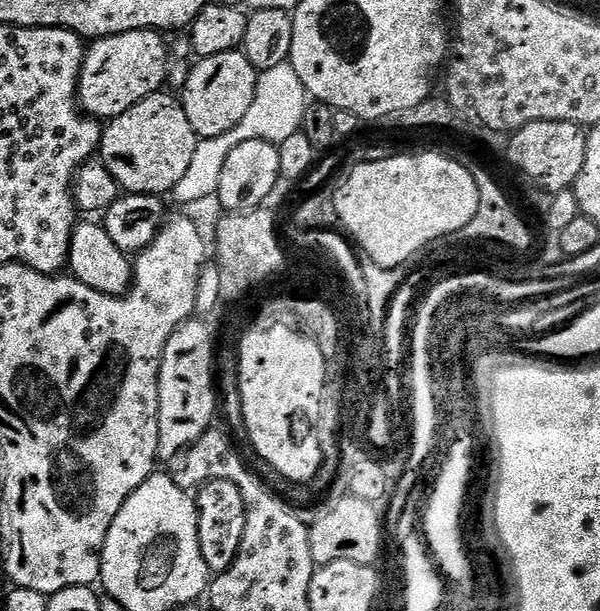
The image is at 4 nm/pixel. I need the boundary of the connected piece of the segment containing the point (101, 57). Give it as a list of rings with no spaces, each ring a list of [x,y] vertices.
[[[136,29],[119,35],[96,38],[86,48],[81,78],[77,84],[79,105],[94,119],[112,119],[123,115],[135,103],[153,93],[162,92],[169,80],[169,49],[160,32],[155,29]]]

